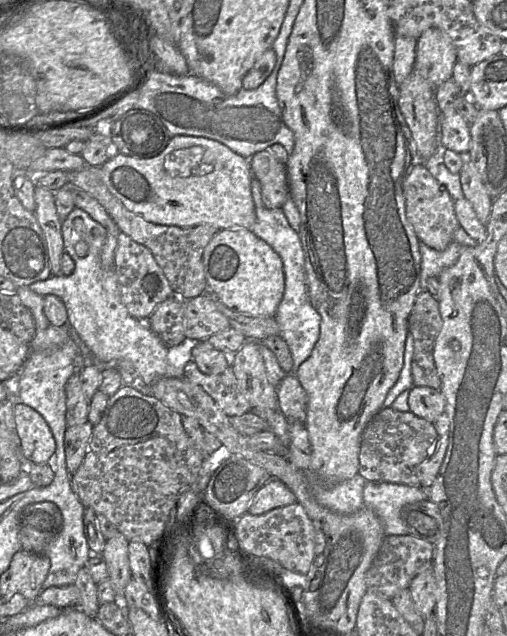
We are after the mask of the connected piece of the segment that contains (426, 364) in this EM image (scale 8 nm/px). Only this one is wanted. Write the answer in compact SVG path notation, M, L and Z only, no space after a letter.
M421 289L408 318L408 330L414 339L411 361L414 386L440 389L441 380L435 366L433 351L441 327L438 300L426 289Z

